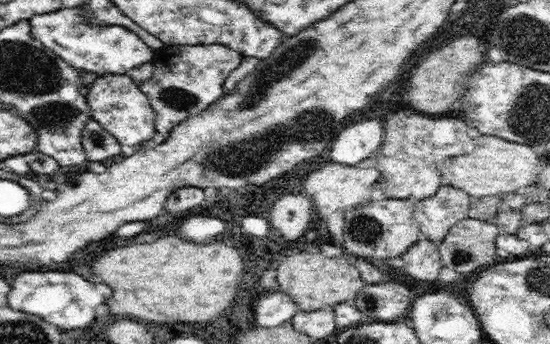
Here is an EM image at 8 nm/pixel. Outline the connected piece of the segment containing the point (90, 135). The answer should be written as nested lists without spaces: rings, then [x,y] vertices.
[[[89,118],[82,132],[82,143],[86,157],[92,162],[102,162],[121,154],[121,144],[96,120]]]

